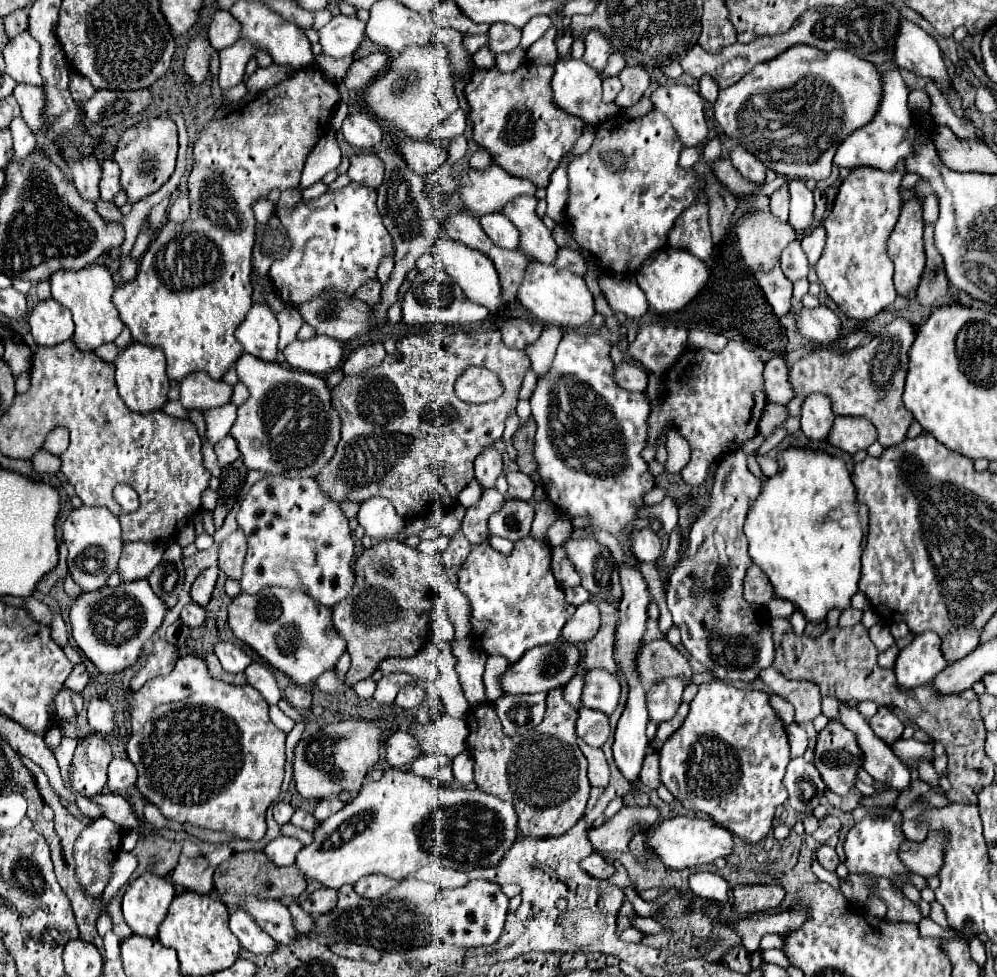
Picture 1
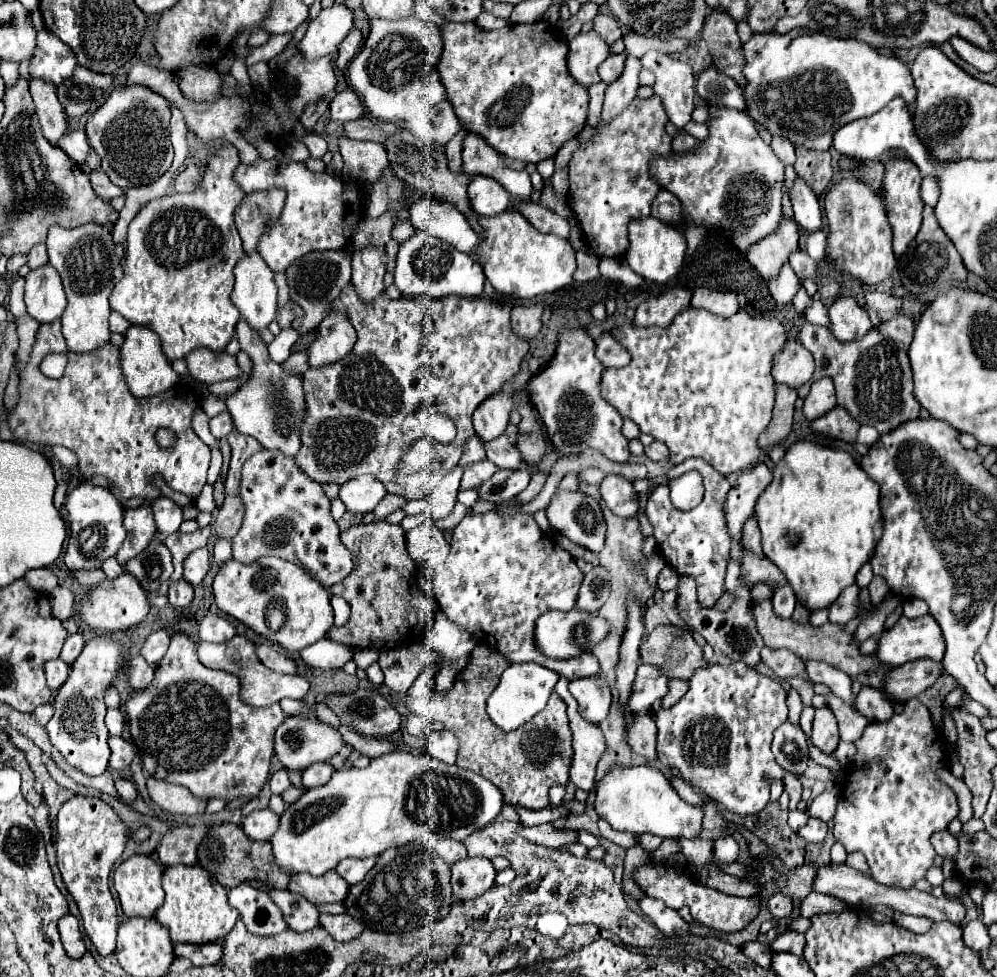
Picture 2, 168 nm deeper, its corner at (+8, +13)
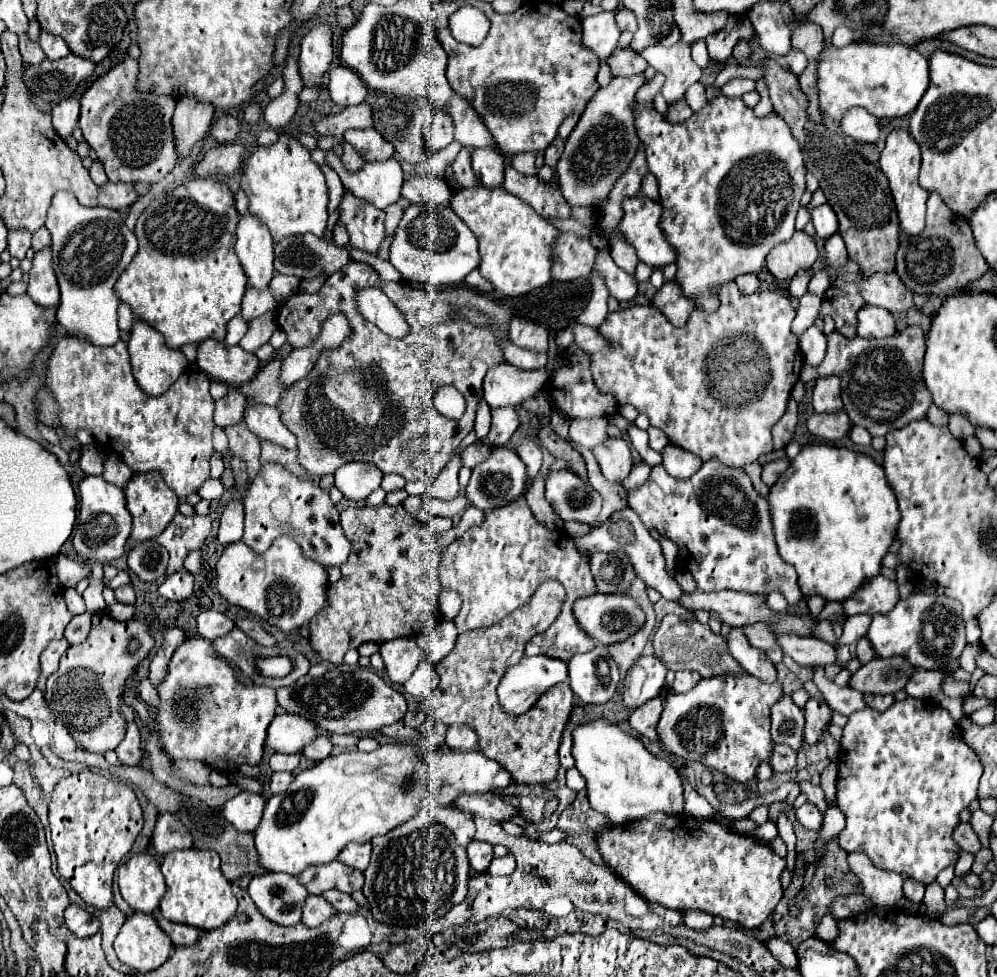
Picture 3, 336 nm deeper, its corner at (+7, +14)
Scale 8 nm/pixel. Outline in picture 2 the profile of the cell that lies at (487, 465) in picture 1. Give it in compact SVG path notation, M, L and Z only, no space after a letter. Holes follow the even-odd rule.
M512 393L494 395L494 399L486 399L478 411L474 411L474 433L476 437L488 445L498 439L508 427L508 415L512 411Z

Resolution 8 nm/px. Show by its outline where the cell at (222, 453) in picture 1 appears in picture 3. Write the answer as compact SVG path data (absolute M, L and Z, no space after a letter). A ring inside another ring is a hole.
M231 388L225 398L215 402L215 424L219 428L239 424L239 420L243 420L245 406L247 406L247 398L239 390Z

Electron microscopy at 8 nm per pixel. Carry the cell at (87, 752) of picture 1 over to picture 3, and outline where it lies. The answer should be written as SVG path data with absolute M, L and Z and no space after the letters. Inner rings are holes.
M107 610L93 616L93 626L85 642L69 646L61 660L57 672L47 678L45 704L57 720L61 720L69 734L81 742L83 750L89 752L107 752L117 748L123 740L127 722L119 710L123 704L123 688L127 678L135 672L139 662L151 652L155 640L147 620L125 620L117 622L109 616ZM131 638L139 638L141 648L135 654L127 652Z

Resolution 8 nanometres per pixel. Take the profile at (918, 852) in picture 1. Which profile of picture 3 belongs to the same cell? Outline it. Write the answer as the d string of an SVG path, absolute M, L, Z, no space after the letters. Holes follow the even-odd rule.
M963 822L963 824L959 824L955 828L955 842L959 842L961 850L965 850L965 852L973 852L975 854L975 852L981 850L981 840L975 834L975 830L971 828L969 822Z

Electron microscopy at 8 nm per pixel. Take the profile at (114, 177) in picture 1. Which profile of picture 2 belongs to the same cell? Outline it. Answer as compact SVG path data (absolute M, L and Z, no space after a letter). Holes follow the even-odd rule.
M74 129L74 131L68 131L68 133L66 133L66 139L62 139L60 149L66 151L66 155L70 155L70 159L74 159L74 161L82 167L82 165L86 165L88 153L90 153L92 147L90 147L90 143L88 143L86 131Z

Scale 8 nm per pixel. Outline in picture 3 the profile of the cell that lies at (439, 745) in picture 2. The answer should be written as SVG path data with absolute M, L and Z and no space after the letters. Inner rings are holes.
M453 724L447 730L447 746L457 752L471 752L479 750L479 738L471 726Z

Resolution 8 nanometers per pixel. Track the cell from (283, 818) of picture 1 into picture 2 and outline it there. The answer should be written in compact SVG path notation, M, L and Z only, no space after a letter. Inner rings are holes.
M282 769L282 771L278 771L270 777L272 795L282 795L288 787L290 787L290 781L288 781L288 771L286 769Z

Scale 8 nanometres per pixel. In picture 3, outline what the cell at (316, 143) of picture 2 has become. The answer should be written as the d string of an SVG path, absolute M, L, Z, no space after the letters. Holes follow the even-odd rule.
M329 150L327 165L337 172L345 188L349 188L355 196L373 204L379 210L385 210L401 198L403 170L395 158L365 162L361 170L347 172L340 158Z

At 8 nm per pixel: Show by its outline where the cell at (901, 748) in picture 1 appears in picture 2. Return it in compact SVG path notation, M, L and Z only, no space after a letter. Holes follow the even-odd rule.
M912 699L904 705L902 713L894 713L890 721L870 723L862 737L856 741L856 759L846 769L846 783L840 795L840 803L834 815L834 837L844 845L848 853L860 851L874 875L874 881L888 887L910 889L918 879L926 875L932 867L932 859L936 857L930 835L936 831L944 831L948 823L958 815L958 801L952 789L944 787L936 781L936 769L946 765L946 757L942 751L944 739L932 727L928 709Z

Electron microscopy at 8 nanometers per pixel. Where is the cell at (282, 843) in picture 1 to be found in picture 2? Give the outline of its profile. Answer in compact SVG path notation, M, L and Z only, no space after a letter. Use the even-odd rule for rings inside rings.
M262 809L242 819L242 831L254 841L268 841L278 831L278 823L280 821L276 813L272 813L270 809Z

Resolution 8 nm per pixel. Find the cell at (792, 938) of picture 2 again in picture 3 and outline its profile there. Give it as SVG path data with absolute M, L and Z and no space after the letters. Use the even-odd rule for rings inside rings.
M827 914L825 918L821 918L821 922L817 924L817 932L815 932L815 936L817 938L821 938L821 940L827 940L827 942L831 942L831 938L835 938L835 936L839 936L839 918L835 918L833 914Z

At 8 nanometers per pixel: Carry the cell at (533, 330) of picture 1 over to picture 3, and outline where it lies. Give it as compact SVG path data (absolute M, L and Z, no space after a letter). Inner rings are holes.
M513 318L509 326L509 338L515 346L535 352L549 350L549 330L535 322L527 322L523 318Z

